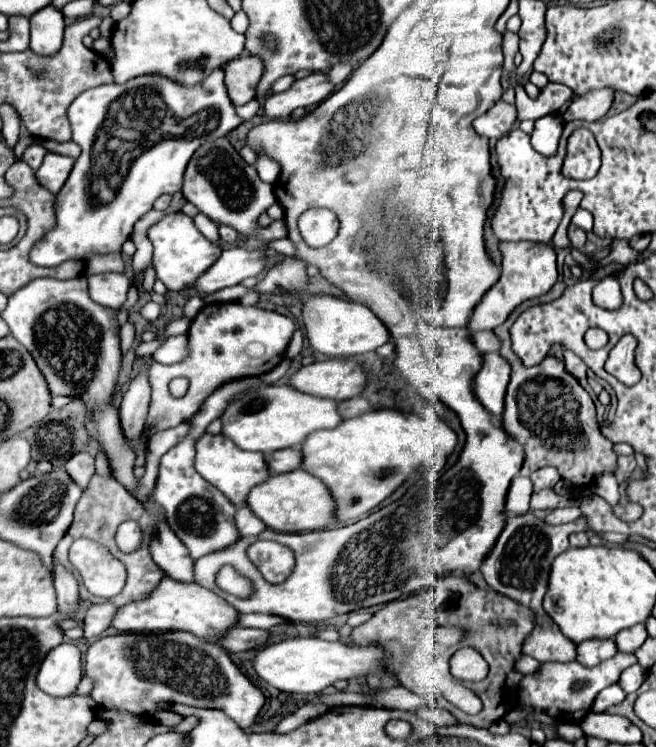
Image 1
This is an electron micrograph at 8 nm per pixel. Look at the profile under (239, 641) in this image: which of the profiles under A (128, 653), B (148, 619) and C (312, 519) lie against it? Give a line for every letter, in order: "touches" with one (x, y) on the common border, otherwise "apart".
A: touches (223, 647)
B: touches (226, 632)
C: apart

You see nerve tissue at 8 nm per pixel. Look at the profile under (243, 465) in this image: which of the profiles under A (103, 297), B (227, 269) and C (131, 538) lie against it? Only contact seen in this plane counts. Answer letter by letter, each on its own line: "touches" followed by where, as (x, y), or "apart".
A: apart
B: apart
C: apart

